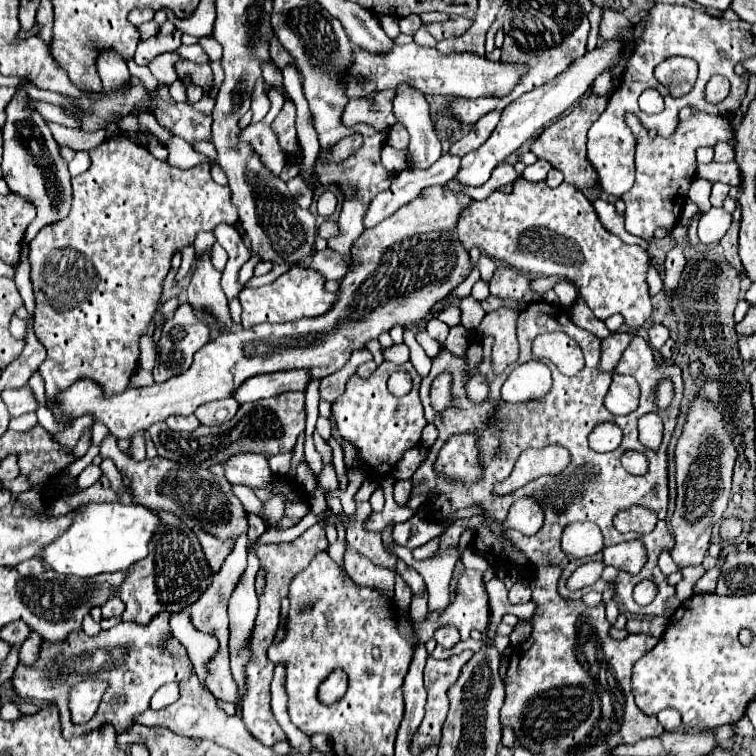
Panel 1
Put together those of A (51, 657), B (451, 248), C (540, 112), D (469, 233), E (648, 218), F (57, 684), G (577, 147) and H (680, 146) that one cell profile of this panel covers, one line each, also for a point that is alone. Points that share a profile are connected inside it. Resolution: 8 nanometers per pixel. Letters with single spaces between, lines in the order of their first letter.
A F
B
C
D
E H
G

